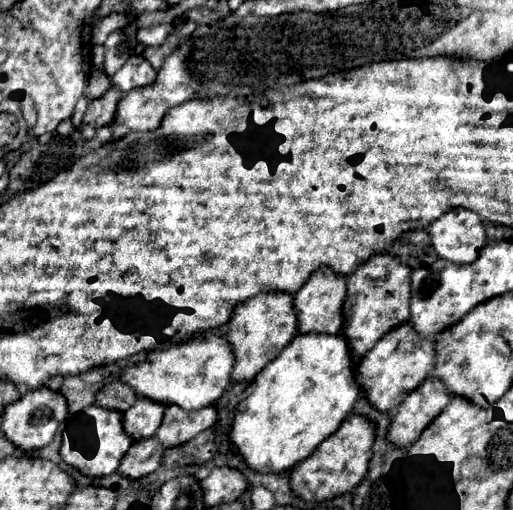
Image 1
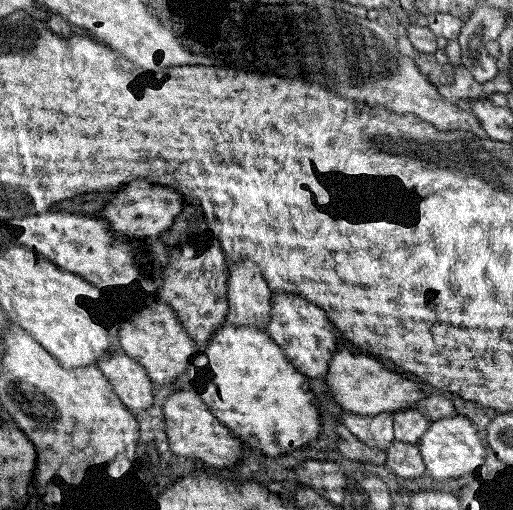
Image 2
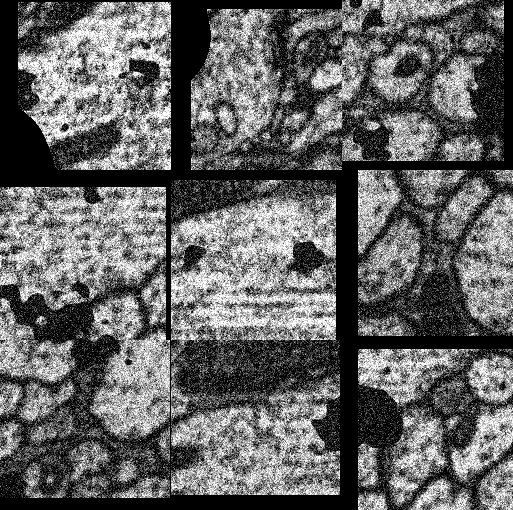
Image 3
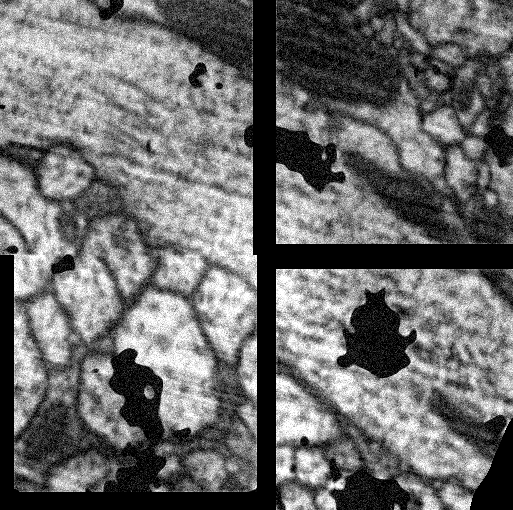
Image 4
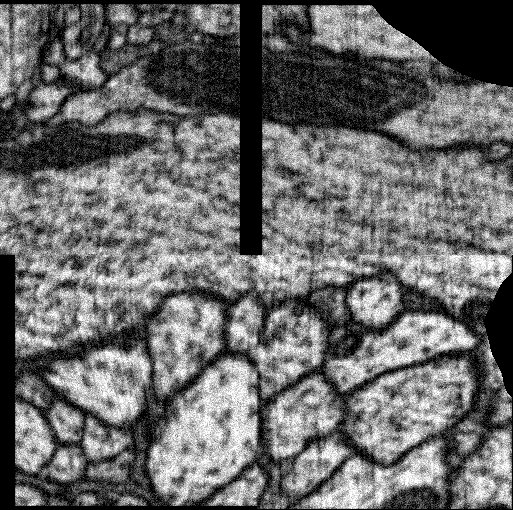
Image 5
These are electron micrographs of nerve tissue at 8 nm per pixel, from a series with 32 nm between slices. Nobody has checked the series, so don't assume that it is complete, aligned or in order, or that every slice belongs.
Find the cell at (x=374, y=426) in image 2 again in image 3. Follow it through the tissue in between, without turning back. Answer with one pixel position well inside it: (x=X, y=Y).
(x=41, y=401)

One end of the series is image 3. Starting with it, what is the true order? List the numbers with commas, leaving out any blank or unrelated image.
3, 1, 4, 5, 2

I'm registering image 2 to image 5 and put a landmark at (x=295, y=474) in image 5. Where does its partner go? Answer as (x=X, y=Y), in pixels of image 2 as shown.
(x=146, y=396)

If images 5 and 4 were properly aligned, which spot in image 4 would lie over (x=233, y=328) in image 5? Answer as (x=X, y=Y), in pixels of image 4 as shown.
(x=192, y=274)

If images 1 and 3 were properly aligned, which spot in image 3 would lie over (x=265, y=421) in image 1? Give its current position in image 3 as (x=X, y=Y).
(x=127, y=387)

